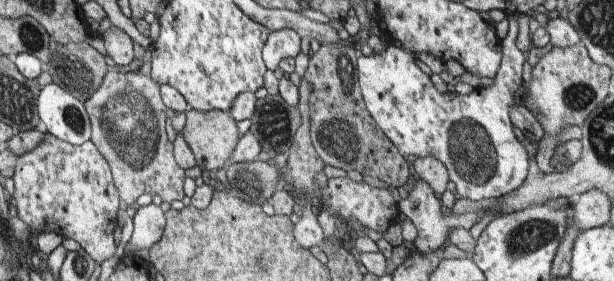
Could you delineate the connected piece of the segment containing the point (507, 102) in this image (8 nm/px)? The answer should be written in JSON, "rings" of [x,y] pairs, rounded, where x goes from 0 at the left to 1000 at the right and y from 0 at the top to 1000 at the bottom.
{"rings":[[[831,57],[827,78],[831,96],[827,125],[816,146],[819,210],[808,274],[793,292],[792,310],[775,299],[772,324],[762,338],[746,338],[743,327],[717,331],[702,295],[702,274],[678,231],[674,196],[656,181],[651,167],[632,160],[627,181],[606,181],[606,196],[581,210],[580,263],[585,310],[590,310],[590,338],[596,367],[603,367],[603,409],[609,416],[616,452],[629,473],[658,562],[676,552],[679,562],[713,566],[726,594],[731,641],[743,658],[743,687],[748,701],[769,715],[816,705],[844,676],[844,665],[857,644],[858,623],[870,601],[853,516],[837,477],[829,416],[831,381],[839,374],[837,338],[849,306],[850,246],[858,199],[840,164],[844,75]]]}

